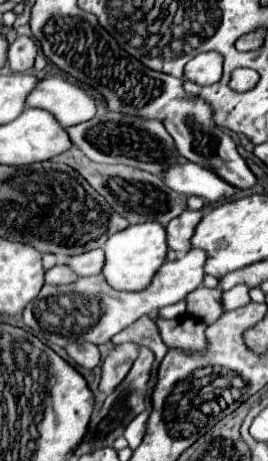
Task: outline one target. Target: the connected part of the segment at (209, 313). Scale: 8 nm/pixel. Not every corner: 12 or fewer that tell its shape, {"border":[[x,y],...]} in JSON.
{"border":[[199,286],[187,314],[213,324],[225,314],[223,290]]}

